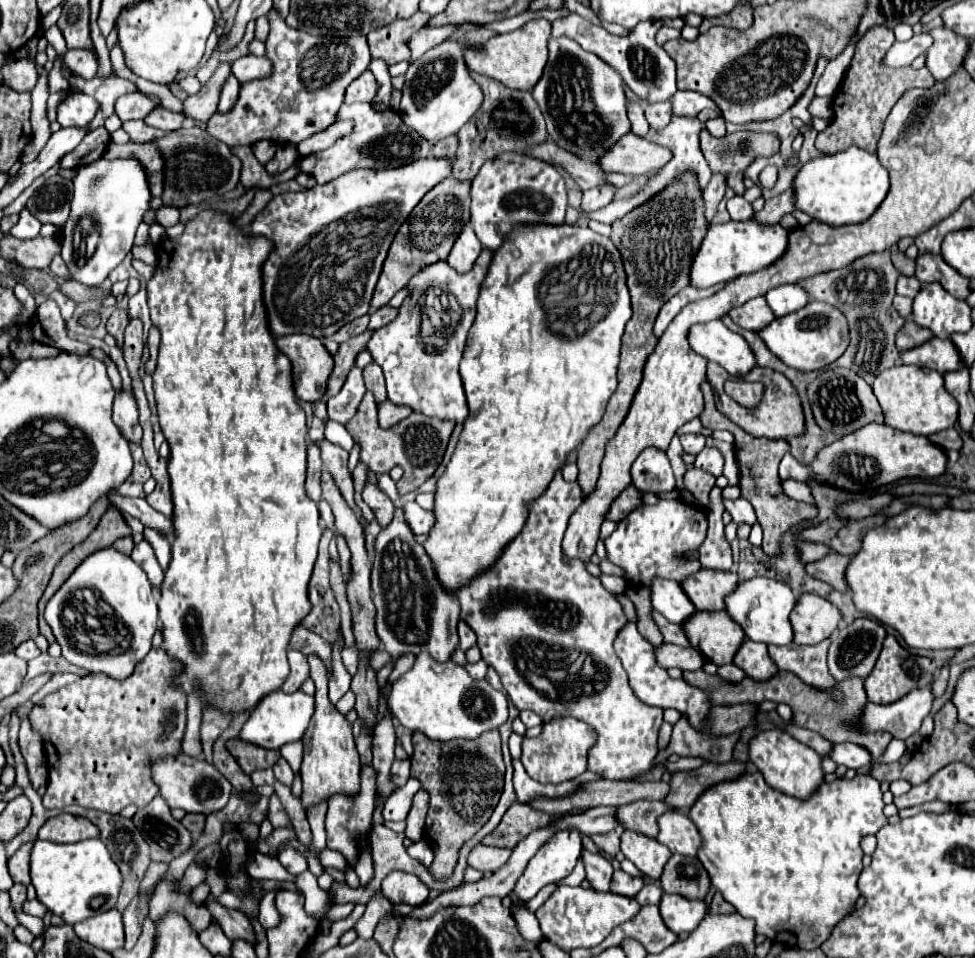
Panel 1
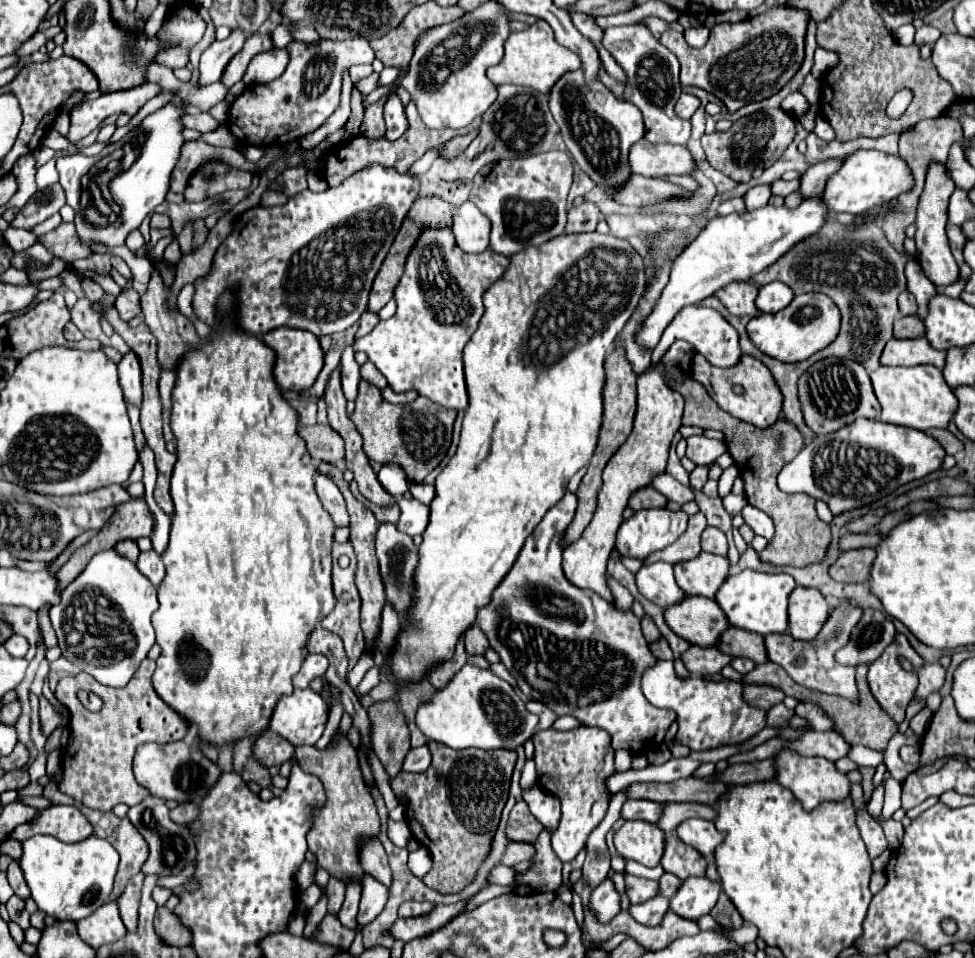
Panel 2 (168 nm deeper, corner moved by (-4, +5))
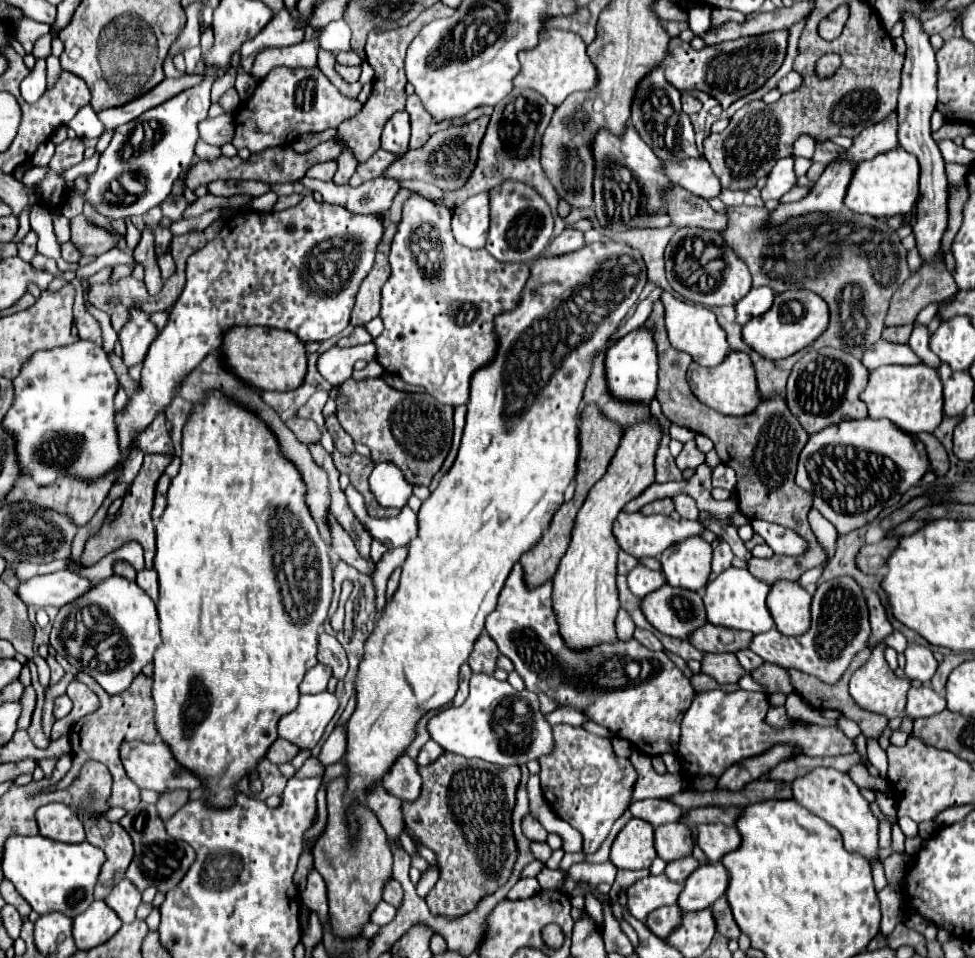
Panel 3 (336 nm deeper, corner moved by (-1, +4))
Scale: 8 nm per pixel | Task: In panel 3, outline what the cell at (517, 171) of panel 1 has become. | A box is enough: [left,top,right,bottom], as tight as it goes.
[486,180,554,262]

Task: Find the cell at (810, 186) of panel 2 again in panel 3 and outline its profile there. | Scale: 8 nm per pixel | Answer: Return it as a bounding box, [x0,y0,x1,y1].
[834,114,898,162]

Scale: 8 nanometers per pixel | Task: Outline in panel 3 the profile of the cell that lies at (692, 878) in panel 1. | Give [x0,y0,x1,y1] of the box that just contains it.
[654,822,694,862]

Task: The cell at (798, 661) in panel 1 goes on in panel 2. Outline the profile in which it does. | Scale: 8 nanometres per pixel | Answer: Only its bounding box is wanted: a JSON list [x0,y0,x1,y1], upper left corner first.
[765,601,863,701]

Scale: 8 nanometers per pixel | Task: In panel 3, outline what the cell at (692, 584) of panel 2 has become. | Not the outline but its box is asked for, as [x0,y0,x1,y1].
[660,536,712,590]

